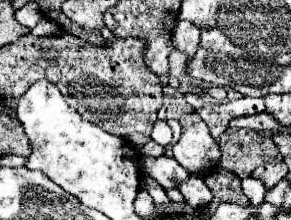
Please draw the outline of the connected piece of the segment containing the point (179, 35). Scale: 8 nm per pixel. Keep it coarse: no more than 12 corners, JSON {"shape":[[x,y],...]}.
{"shape":[[188,21],[176,23],[172,41],[190,57],[200,33]]}

